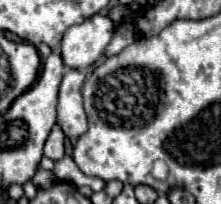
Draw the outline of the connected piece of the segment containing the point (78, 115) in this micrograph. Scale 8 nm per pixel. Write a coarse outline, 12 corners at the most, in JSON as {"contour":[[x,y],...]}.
{"contour":[[67,69],[57,101],[57,125],[67,137],[87,131],[83,71]]}

